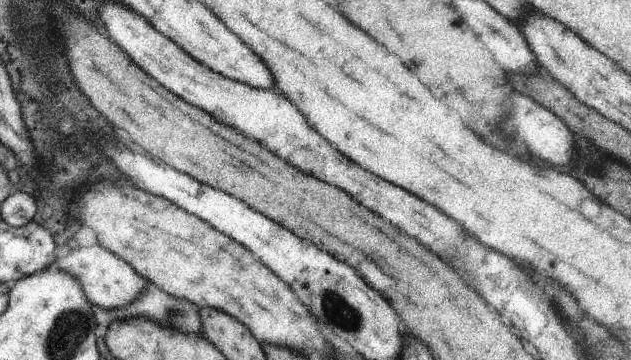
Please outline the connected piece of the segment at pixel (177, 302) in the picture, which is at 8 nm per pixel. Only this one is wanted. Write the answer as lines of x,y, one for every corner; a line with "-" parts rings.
149,283
149,285
143,289
141,297
137,297
133,303
129,303
129,305
125,305
125,307
119,307
119,309
110,310
94,305
91,307
91,313
95,315
97,325
107,328
111,323
117,321
117,319
123,321
123,319
137,317
137,319
149,319
149,321
153,321
153,323
157,323
157,325
161,325
161,327
169,327
169,329
175,329
175,331
185,333
185,335
189,335
189,333
197,333
197,335
199,335
199,333
202,333
199,309
200,307
198,305
186,299
173,297
165,293
165,291
157,287
154,283

